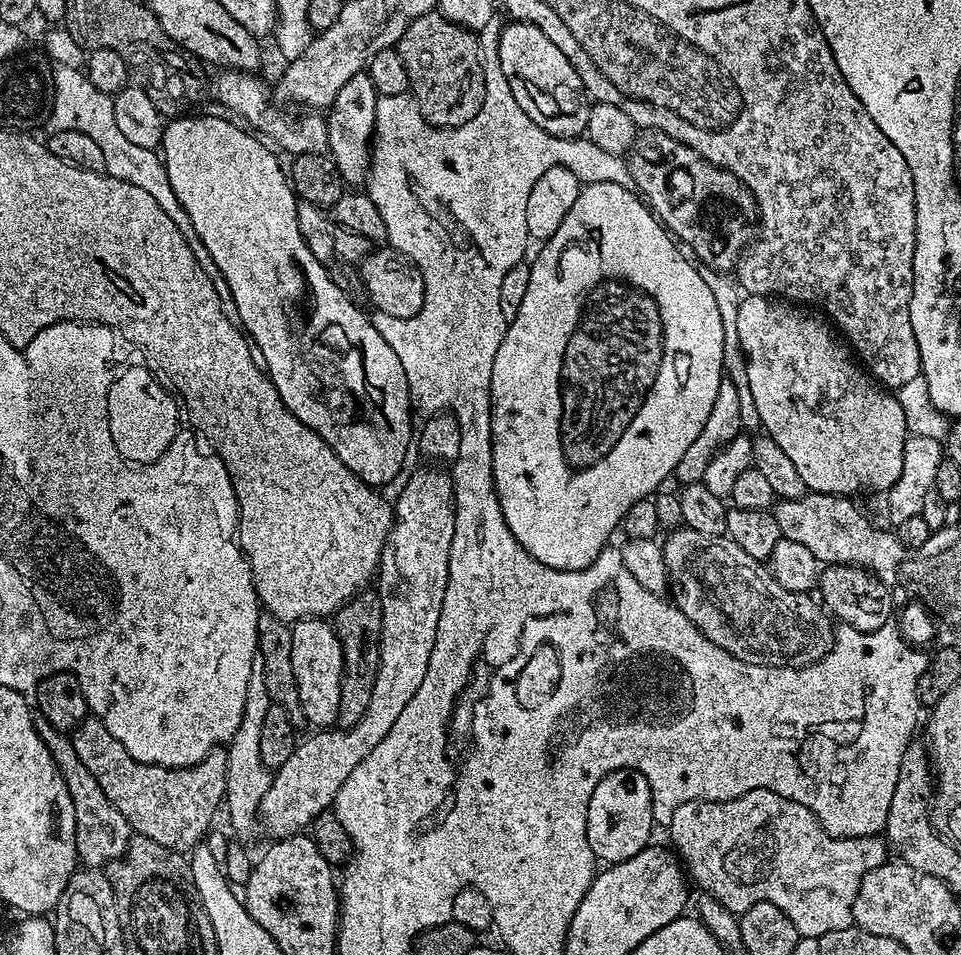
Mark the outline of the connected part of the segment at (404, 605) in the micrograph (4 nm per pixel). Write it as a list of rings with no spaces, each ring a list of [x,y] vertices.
[[[428,466],[432,468],[424,468],[421,472],[416,472],[404,484],[404,489],[400,492],[400,497],[394,500],[394,515],[392,517],[392,528],[388,531],[388,541],[384,544],[384,549],[380,555],[380,567],[378,569],[378,584],[380,580],[380,588],[378,587],[378,595],[382,602],[382,628],[380,630],[380,661],[378,662],[378,670],[374,678],[374,690],[370,690],[370,706],[366,706],[366,714],[362,714],[362,718],[358,722],[354,722],[354,726],[349,728],[337,727],[335,730],[316,730],[305,740],[301,739],[297,743],[296,748],[290,754],[290,758],[286,758],[286,762],[282,762],[282,766],[275,769],[274,775],[269,779],[268,789],[262,798],[258,809],[258,820],[266,831],[272,835],[272,838],[283,838],[286,836],[294,836],[303,833],[305,829],[311,825],[314,818],[318,818],[318,814],[329,811],[335,805],[338,790],[342,790],[342,782],[346,782],[346,778],[350,778],[350,774],[354,774],[354,769],[358,766],[358,762],[362,762],[362,758],[366,758],[370,754],[370,750],[374,750],[374,746],[378,746],[378,742],[382,742],[382,738],[386,738],[386,734],[390,734],[390,726],[394,726],[394,722],[398,722],[402,710],[406,710],[406,702],[410,702],[410,698],[414,698],[422,686],[422,682],[426,678],[426,666],[430,666],[430,654],[434,650],[434,642],[438,634],[438,618],[442,618],[442,598],[446,598],[446,582],[448,581],[448,563],[450,562],[450,542],[454,540],[454,498],[452,497],[452,478],[447,471],[439,472],[439,467]]]

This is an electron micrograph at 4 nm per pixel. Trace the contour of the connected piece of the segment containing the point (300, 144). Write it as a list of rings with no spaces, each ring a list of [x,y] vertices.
[[[224,70],[217,76],[220,77],[213,84],[211,81],[210,84],[210,92],[216,95],[217,102],[222,107],[229,108],[233,112],[231,113],[233,117],[241,116],[241,118],[236,118],[243,121],[249,129],[259,133],[261,137],[271,141],[277,149],[285,148],[286,151],[292,152],[293,157],[315,152],[321,154],[328,152],[328,122],[319,111],[308,110],[303,113],[305,116],[296,117],[292,117],[288,112],[279,112],[272,105],[272,96],[268,93],[267,86],[259,80],[259,75],[251,72]]]

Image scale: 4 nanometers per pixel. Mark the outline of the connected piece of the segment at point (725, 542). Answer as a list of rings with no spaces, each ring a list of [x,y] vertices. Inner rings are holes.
[[[679,526],[671,529],[666,536],[663,537],[662,547],[671,599],[697,630],[714,642],[714,646],[739,660],[751,664],[772,664],[775,668],[803,668],[805,664],[821,660],[830,651],[834,624],[829,613],[815,599],[812,601],[809,593],[778,586],[767,567],[761,561],[750,558],[750,554],[746,554],[746,550],[728,539],[727,535],[707,536],[698,534],[698,530]]]

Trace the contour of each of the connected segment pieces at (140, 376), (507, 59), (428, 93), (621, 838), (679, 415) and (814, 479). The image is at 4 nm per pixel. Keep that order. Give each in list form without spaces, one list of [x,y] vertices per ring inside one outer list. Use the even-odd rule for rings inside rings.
[[[148,367],[145,372],[142,370],[130,370],[126,372],[120,380],[111,384],[110,390],[107,392],[107,420],[108,429],[110,430],[111,440],[114,442],[115,449],[118,450],[124,460],[130,461],[132,464],[151,464],[156,461],[169,448],[172,442],[178,435],[178,414],[180,415],[180,406],[177,399],[169,392],[169,394],[162,388],[163,383],[157,378],[157,375]]]
[[[523,22],[505,23],[500,30],[498,58],[502,74],[506,74],[506,82],[510,82],[514,102],[518,102],[518,106],[522,106],[522,110],[542,126],[542,130],[555,136],[576,138],[587,129],[590,104],[584,84],[574,66],[570,66],[566,54],[562,54],[562,50],[558,50],[558,46],[538,30],[538,26]]]
[[[433,10],[410,22],[400,38],[398,51],[406,66],[408,92],[427,124],[457,128],[478,114],[484,101],[484,62],[473,29],[450,22]]]
[[[619,768],[598,786],[594,786],[594,794],[588,803],[586,818],[586,834],[590,842],[590,850],[597,861],[605,865],[626,862],[626,858],[634,858],[643,848],[649,847],[654,829],[654,809],[652,795],[648,785],[648,777],[643,776],[637,768]]]
[[[614,182],[583,185],[574,206],[570,206],[566,218],[562,218],[562,226],[554,230],[550,239],[543,241],[541,248],[544,249],[537,254],[536,261],[530,264],[530,286],[526,286],[526,298],[522,298],[518,314],[508,321],[502,346],[498,346],[498,354],[494,354],[490,382],[492,474],[496,497],[502,506],[502,518],[506,518],[510,534],[514,534],[519,544],[540,564],[554,570],[573,572],[594,562],[594,558],[611,541],[608,539],[612,531],[623,525],[626,510],[630,510],[634,502],[649,499],[663,485],[660,483],[675,473],[678,462],[682,462],[682,454],[686,454],[686,449],[694,443],[694,438],[698,438],[702,426],[706,426],[714,397],[718,395],[718,386],[726,376],[722,342],[724,331],[714,294],[710,294],[710,286],[702,282],[701,269],[681,251],[668,229],[631,187]]]
[[[748,294],[741,299],[738,306],[738,338],[744,351],[744,359],[748,361],[746,392],[748,391],[752,395],[752,404],[756,407],[756,416],[764,423],[763,431],[771,436],[774,442],[778,442],[782,454],[787,454],[790,457],[790,462],[794,462],[794,470],[798,470],[807,491],[849,498],[855,497],[855,492],[881,491],[880,493],[883,493],[892,488],[894,482],[898,482],[898,474],[902,474],[904,441],[910,435],[906,426],[906,414],[902,414],[902,406],[896,401],[895,395],[891,391],[885,390],[879,383],[874,382],[873,377],[866,374],[865,369],[853,359],[849,349],[835,335],[832,337],[828,333],[829,325],[819,315],[816,315],[817,317],[811,316],[808,312],[811,311],[783,298]]]

